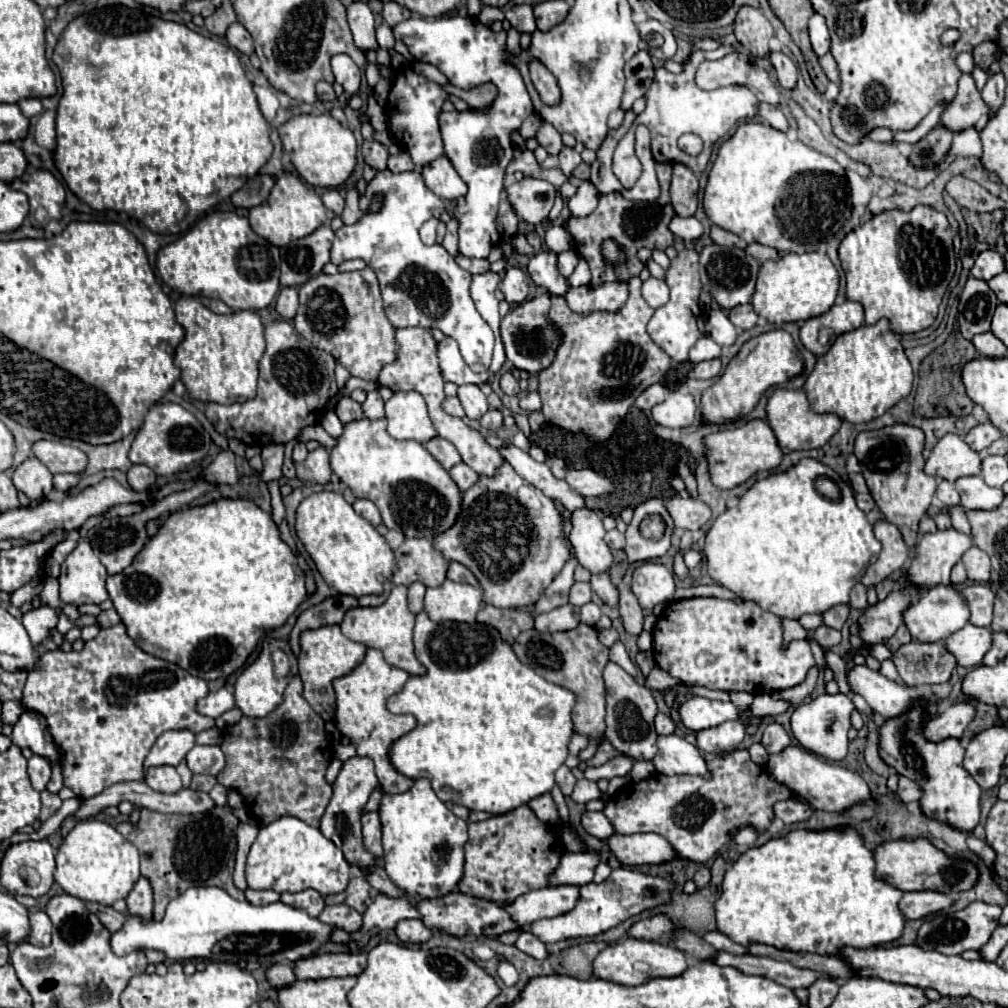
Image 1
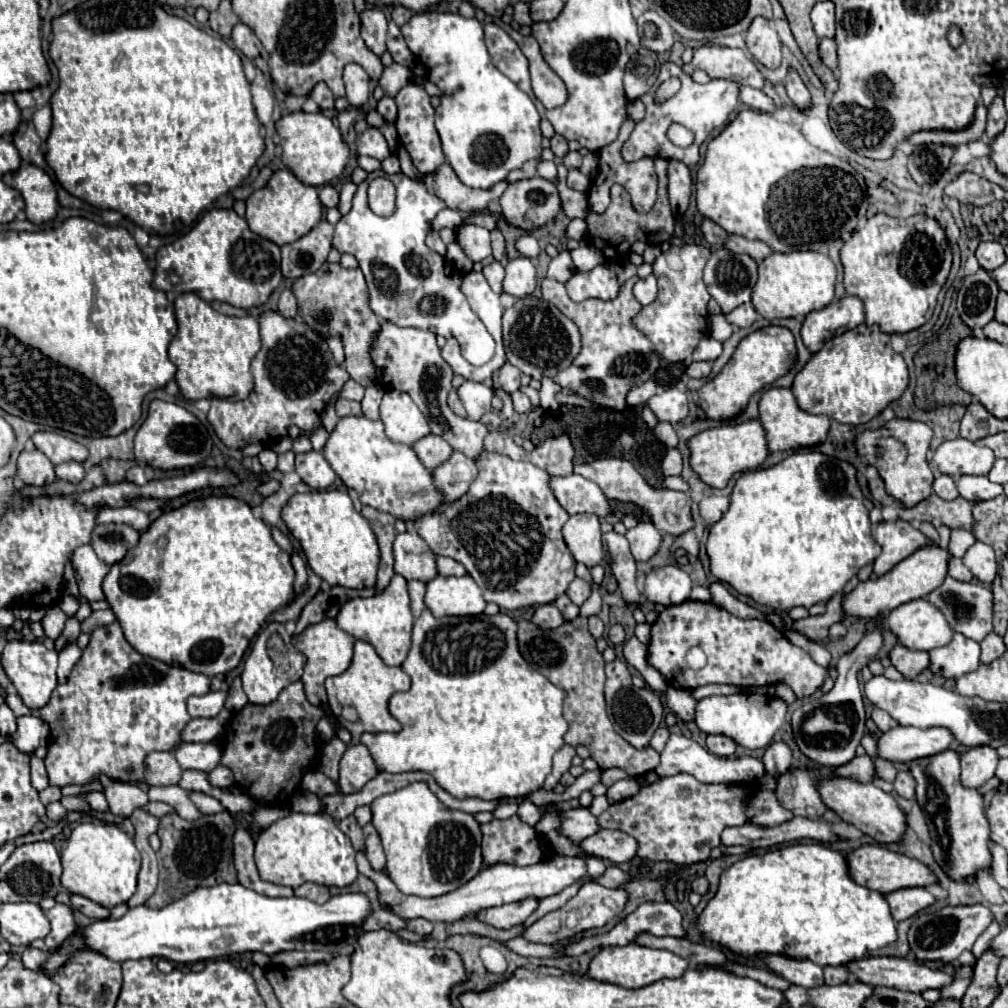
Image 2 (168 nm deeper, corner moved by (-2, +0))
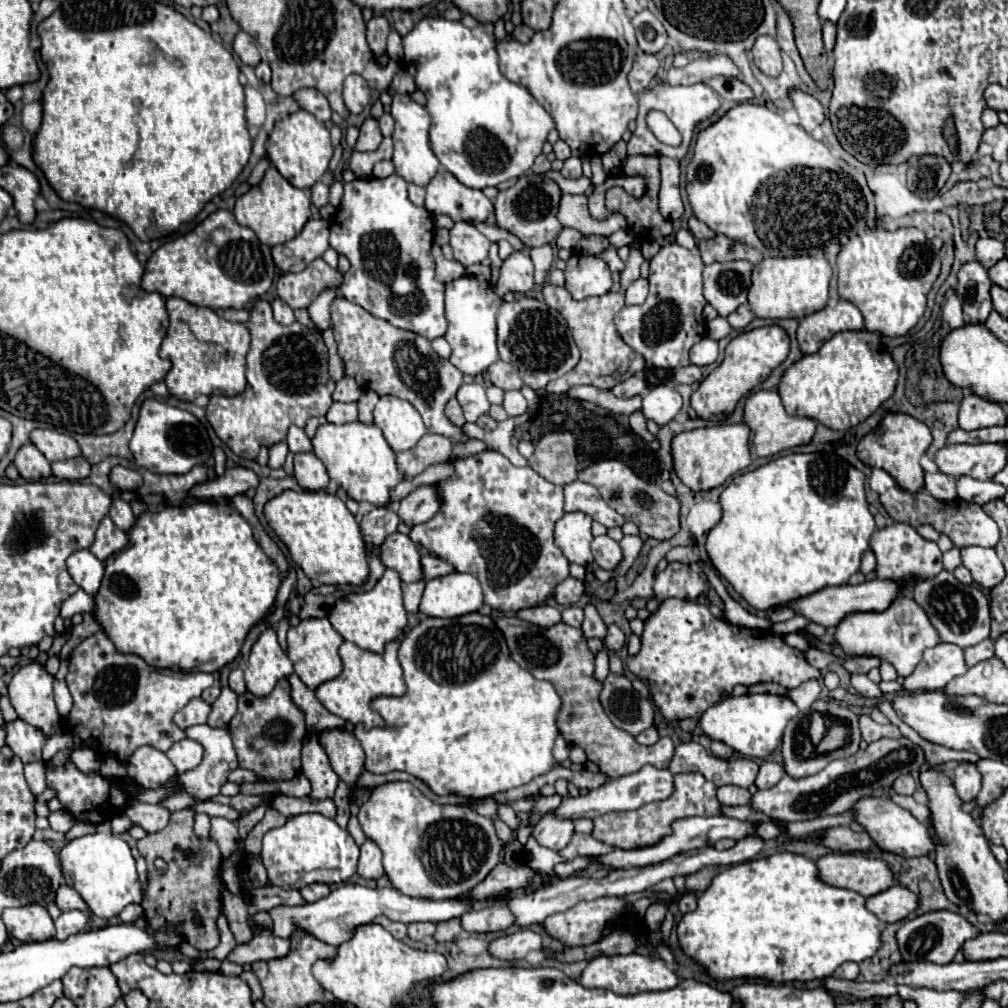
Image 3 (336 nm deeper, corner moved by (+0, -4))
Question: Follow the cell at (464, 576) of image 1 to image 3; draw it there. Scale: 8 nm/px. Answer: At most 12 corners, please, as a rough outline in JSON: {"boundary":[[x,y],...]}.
{"boundary":[[422,556],[426,582],[446,576],[454,570],[436,556]]}

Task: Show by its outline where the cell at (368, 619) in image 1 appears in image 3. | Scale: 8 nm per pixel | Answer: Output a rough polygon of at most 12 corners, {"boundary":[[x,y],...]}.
{"boundary":[[400,576],[348,594],[328,620],[344,640],[372,652],[406,626]]}

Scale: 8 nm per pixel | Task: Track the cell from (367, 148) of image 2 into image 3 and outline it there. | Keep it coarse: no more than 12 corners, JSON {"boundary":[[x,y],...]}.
{"boundary":[[368,116],[360,126],[358,152],[372,152],[380,146],[378,122]]}

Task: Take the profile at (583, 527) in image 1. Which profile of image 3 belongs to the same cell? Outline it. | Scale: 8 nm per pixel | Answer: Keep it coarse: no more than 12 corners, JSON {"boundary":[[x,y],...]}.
{"boundary":[[568,512],[554,526],[554,542],[570,562],[594,564],[592,518]]}

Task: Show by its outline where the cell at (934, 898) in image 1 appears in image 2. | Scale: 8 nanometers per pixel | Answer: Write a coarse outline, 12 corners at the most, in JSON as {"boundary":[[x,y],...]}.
{"boundary":[[926,888],[886,896],[894,920],[918,914],[936,898]]}

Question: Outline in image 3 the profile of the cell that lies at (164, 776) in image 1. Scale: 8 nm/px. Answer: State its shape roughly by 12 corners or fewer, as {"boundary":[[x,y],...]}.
{"boundary":[[140,746],[128,758],[128,776],[158,788],[176,774],[168,756]]}

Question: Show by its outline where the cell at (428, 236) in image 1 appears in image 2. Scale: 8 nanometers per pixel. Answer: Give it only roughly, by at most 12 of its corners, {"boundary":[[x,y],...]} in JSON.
{"boundary":[[432,230],[426,238],[428,248],[438,254],[446,254],[446,246],[440,234]]}

